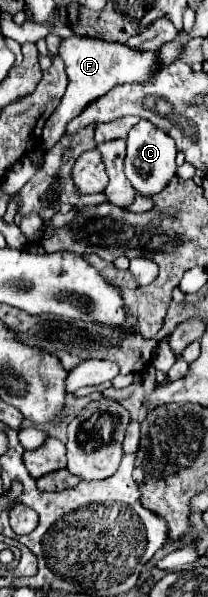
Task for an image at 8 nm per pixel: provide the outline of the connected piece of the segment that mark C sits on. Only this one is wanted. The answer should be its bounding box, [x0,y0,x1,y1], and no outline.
[124,121,176,197]

